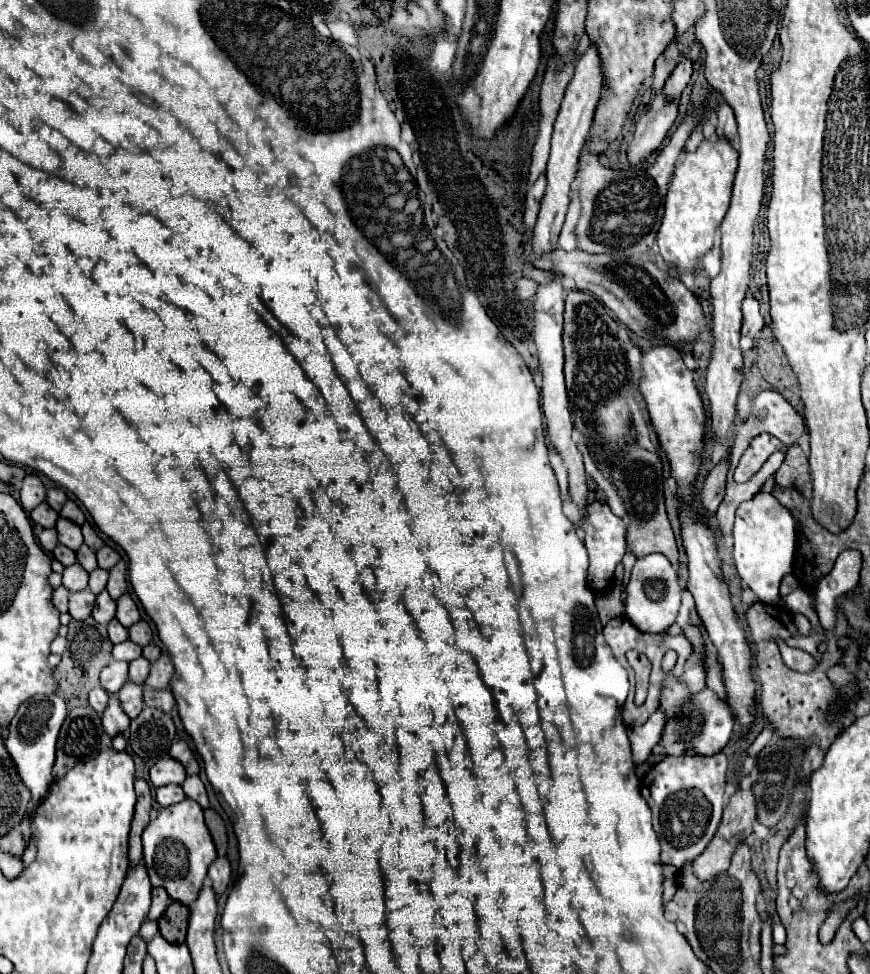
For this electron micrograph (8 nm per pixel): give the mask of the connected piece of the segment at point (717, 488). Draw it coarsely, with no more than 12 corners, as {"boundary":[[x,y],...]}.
{"boundary":[[720,461],[698,495],[714,515],[726,487],[728,461]]}

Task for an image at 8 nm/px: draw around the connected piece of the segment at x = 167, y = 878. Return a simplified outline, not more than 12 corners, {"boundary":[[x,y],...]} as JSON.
{"boundary":[[164,807],[144,829],[152,885],[196,901],[206,881],[218,895],[232,867],[216,859],[204,809]]}

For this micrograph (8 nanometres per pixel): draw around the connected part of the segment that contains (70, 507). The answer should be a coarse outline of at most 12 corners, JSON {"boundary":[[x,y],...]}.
{"boundary":[[76,501],[64,503],[60,517],[82,525],[86,521],[84,511]]}

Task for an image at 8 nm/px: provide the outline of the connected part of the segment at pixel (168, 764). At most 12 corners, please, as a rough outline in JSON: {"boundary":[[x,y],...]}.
{"boundary":[[172,757],[158,759],[150,769],[154,787],[182,783],[186,769]]}

